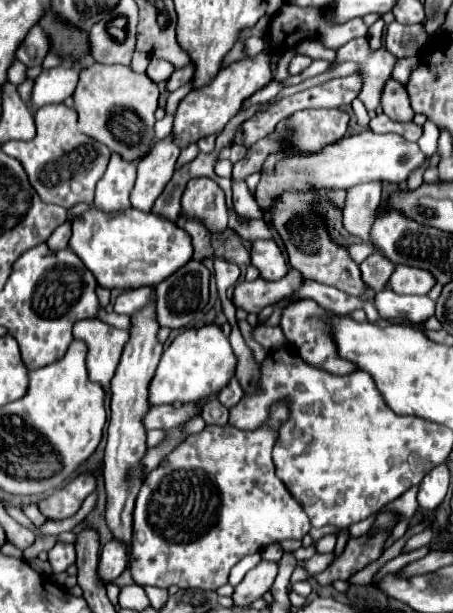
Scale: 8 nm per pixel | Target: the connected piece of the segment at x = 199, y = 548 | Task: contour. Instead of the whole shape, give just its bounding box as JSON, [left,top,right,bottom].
[129,399,311,591]

